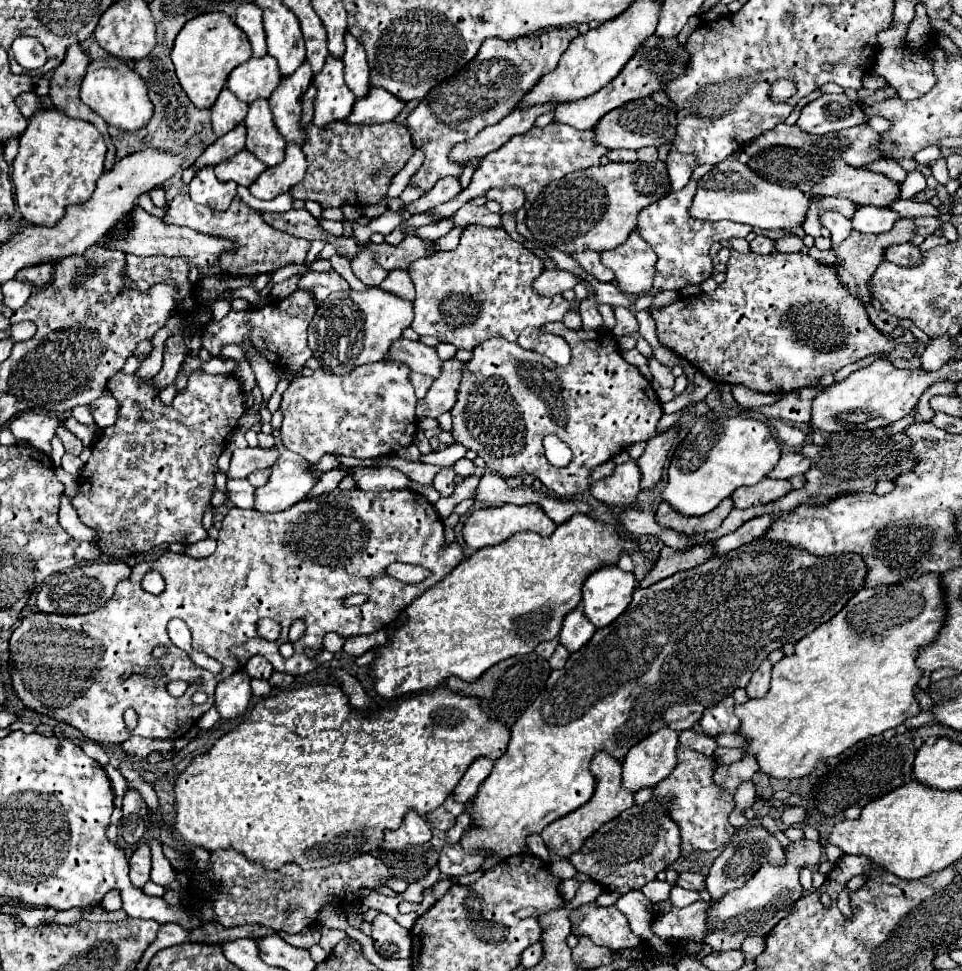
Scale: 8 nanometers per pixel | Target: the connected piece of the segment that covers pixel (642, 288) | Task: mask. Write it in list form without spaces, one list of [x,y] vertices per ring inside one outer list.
[[[633,232],[625,244],[601,252],[601,262],[615,272],[615,280],[625,294],[647,294],[653,288],[657,254]]]

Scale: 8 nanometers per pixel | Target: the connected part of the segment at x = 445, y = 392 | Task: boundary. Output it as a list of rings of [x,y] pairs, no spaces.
[[[447,360],[443,362],[445,368],[441,376],[433,382],[427,396],[417,402],[417,416],[419,418],[439,418],[443,412],[449,412],[457,402],[459,382],[465,370],[465,362]]]

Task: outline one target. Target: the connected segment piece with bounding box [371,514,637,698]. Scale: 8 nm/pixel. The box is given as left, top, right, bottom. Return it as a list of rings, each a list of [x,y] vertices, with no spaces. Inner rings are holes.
[[[587,514],[571,516],[547,538],[541,538],[535,532],[519,532],[503,544],[477,550],[471,558],[457,564],[451,576],[429,588],[403,610],[409,622],[399,626],[395,632],[389,632],[387,644],[377,648],[379,654],[371,668],[377,694],[383,698],[397,698],[407,692],[433,690],[449,676],[473,682],[497,662],[533,652],[537,644],[559,636],[565,616],[581,602],[581,588],[587,580],[585,576],[617,564],[621,554],[633,550],[637,550],[635,542],[621,538],[613,526],[601,524]]]

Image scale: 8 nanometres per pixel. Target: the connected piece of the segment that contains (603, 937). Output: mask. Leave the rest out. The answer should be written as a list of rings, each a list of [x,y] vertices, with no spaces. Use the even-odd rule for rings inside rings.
[[[595,902],[583,904],[575,908],[569,916],[575,928],[571,928],[571,934],[577,938],[587,936],[597,946],[605,946],[609,950],[621,950],[621,948],[637,948],[643,942],[633,938],[629,930],[629,922],[621,910],[615,906],[597,906]]]

